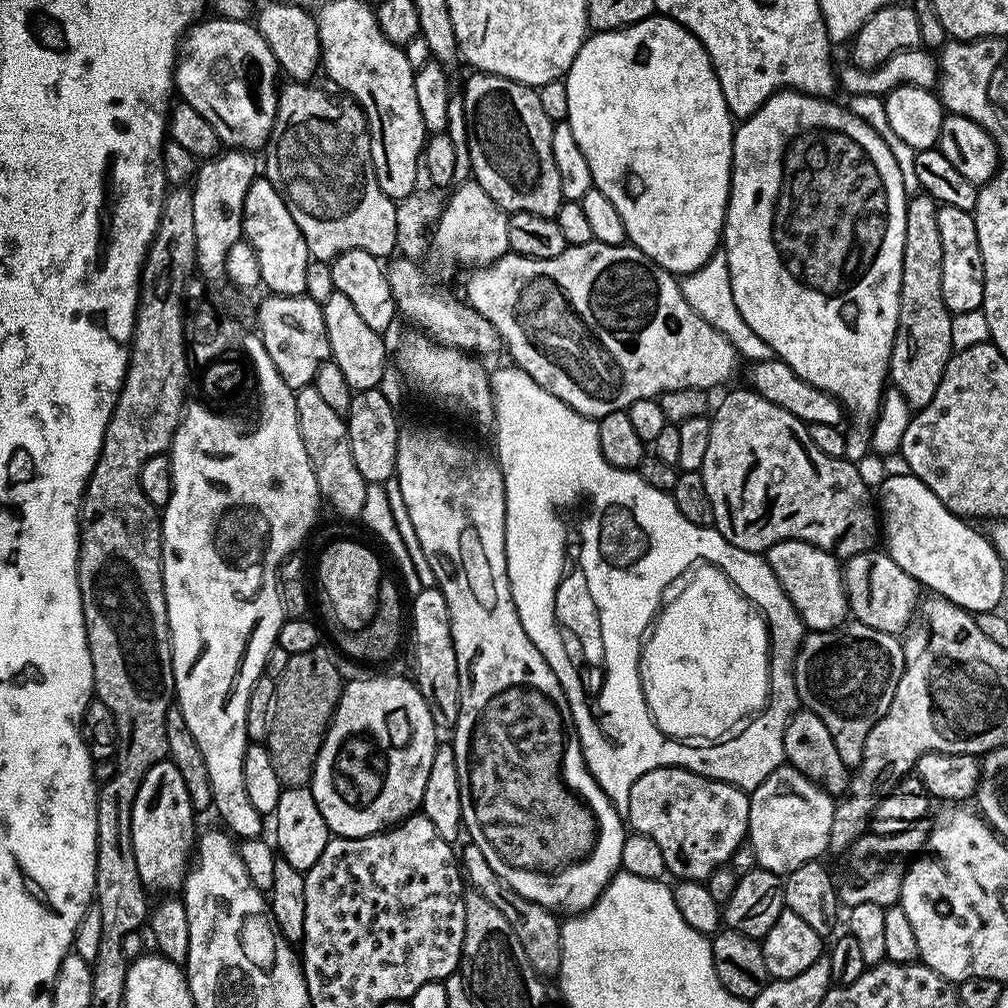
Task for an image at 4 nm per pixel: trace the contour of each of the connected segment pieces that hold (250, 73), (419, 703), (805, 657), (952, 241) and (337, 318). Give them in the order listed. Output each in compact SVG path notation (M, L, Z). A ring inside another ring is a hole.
M219 18L201 19L188 29L176 57L174 88L179 99L194 106L210 126L214 126L216 136L225 145L236 150L263 149L268 143L268 135L276 121L276 111L280 105L280 88L276 84L278 69L274 50L266 46L266 38L258 31L255 23L230 21Z
M368 676L349 684L347 681L341 687L340 701L324 735L310 781L314 802L318 802L322 818L326 818L329 833L350 838L372 836L413 815L420 808L426 778L430 778L430 762L434 762L438 743L436 735L438 729L430 718L430 710L411 679Z
M845 622L840 627L830 630L829 632L813 632L809 631L800 649L796 655L796 667L792 669L792 676L796 680L796 695L799 703L803 707L810 709L814 714L818 714L818 718L822 718L822 722L826 722L826 730L830 730L830 738L834 738L834 747L838 749L838 755L842 757L842 762L850 770L855 770L862 762L862 750L866 750L866 738L870 738L870 730L874 730L877 722L886 714L886 710L890 710L890 702L894 702L894 690L898 686L898 682L904 673L904 646L903 643L893 633L883 632L882 630L874 630L870 626L859 622Z
M958 206L938 207L938 230L942 237L942 302L953 314L966 314L984 307L982 250L978 250L976 217Z
M332 292L330 298L322 301L322 307L326 338L332 351L330 359L336 363L338 370L342 370L342 378L346 378L353 392L380 388L383 385L384 371L388 368L388 360L390 364L390 348L388 352L387 346L384 345L385 337L366 326L366 321L358 315L358 309L350 303L346 294Z

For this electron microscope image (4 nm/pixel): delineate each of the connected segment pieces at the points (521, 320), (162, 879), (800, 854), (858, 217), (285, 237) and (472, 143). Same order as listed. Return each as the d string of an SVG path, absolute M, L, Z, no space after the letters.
M591 240L582 246L564 248L562 254L558 254L558 258L526 258L518 255L517 252L509 251L508 255L498 258L492 264L485 264L469 272L472 273L464 284L465 294L463 293L466 303L474 310L478 310L478 314L482 314L482 318L486 318L486 322L490 322L494 330L498 330L501 345L506 352L508 348L509 354L512 355L511 363L521 368L526 374L530 374L530 378L534 378L534 382L538 382L542 390L554 394L554 398L566 402L566 406L570 406L583 416L599 418L606 414L623 412L642 398L654 400L670 390L683 388L713 390L712 388L718 387L719 384L726 383L736 372L736 360L738 361L736 347L721 332L714 330L714 326L710 326L702 317L697 316L686 302L686 298L682 298L679 279L650 258L646 258L642 250L633 248L627 242L603 244L597 240Z
M170 758L155 763L138 786L138 798L134 798L132 811L134 862L138 862L138 874L145 889L183 889L198 839L196 819L197 813L190 802L190 794L186 794L186 784L178 766Z
M785 762L766 778L766 782L751 789L748 797L750 802L750 818L748 819L747 843L752 844L757 855L759 867L778 874L781 878L788 876L798 866L806 866L806 862L820 860L823 852L829 851L830 826L834 826L834 814L837 801L825 788L814 783L806 774L802 774L791 764Z
M781 90L774 93L755 114L747 117L741 123L744 124L741 128L739 125L733 131L732 189L728 192L728 213L724 219L722 250L726 254L726 262L730 266L730 290L734 290L734 306L738 306L738 314L742 314L746 326L750 326L750 330L754 330L754 334L758 334L758 338L762 338L762 342L766 342L766 346L772 348L773 353L775 353L779 360L786 362L786 366L790 366L790 370L794 370L794 374L798 374L798 378L810 382L810 386L814 386L818 390L829 392L835 400L840 401L841 405L851 415L853 412L858 419L871 421L880 410L880 401L884 398L886 385L890 380L888 363L892 357L892 347L894 346L896 327L898 326L898 302L900 301L900 283L902 282L902 246L906 242L906 206L910 198L904 193L902 173L898 170L898 162L894 162L894 154L890 154L890 150L886 150L886 142L882 142L882 138L878 138L878 134L874 134L874 130L870 130L870 126L866 126L866 122L862 122L862 118L858 118L853 112L849 112L843 103L831 104L832 102L831 99L823 96L808 96L804 92Z
M258 178L246 190L243 239L257 256L260 284L277 296L303 296L306 293L306 270L310 263L308 247L294 222L286 202L267 178Z
M473 71L471 75L472 77L462 88L462 95L469 156L475 183L480 184L482 190L486 190L490 198L494 198L498 207L509 214L525 212L555 218L565 199L562 194L562 182L558 182L558 166L554 162L552 145L554 122L546 118L546 113L542 110L542 102L538 102L537 89L489 72Z

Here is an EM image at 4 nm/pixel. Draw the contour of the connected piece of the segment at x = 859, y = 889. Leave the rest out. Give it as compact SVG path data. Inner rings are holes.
M923 823L912 824L906 830L894 834L865 834L858 837L842 856L844 865L840 868L840 876L838 872L836 885L839 903L845 909L862 906L862 902L874 902L874 906L883 909L900 903L904 874L928 843L929 829L924 827Z

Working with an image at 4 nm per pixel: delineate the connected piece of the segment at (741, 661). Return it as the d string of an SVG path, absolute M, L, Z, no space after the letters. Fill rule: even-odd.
M697 567L687 580L688 585L661 607L642 645L640 681L650 714L668 737L719 742L743 728L768 703L768 623L721 568Z

